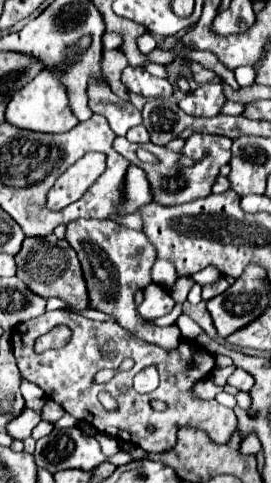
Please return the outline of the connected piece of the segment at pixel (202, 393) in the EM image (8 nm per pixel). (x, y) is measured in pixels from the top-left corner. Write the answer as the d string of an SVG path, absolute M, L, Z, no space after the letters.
M210 377L198 381L198 383L194 385L194 389L192 389L192 393L194 393L198 399L214 399L214 395L220 393L220 391L222 391L222 387L216 387Z

